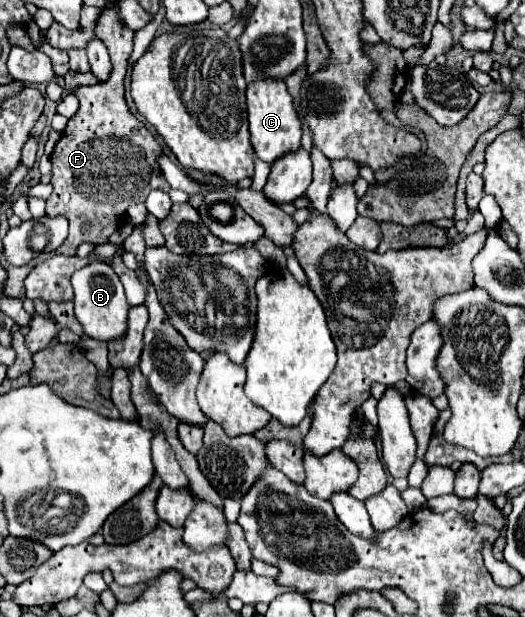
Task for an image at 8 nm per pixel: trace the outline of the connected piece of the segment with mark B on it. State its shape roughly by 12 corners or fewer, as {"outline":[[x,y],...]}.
{"outline":[[92,262],[72,276],[86,336],[126,336],[130,306],[118,274]]}

